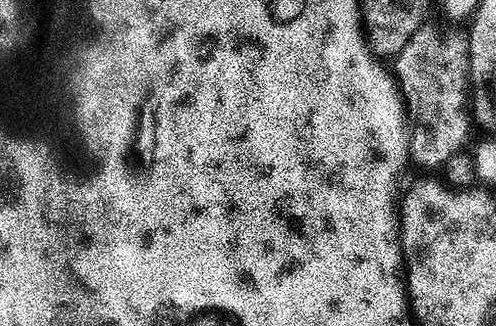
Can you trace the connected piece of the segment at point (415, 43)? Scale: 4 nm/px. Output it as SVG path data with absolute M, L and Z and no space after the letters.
M429 29L417 30L395 59L396 65L401 65L395 70L397 89L401 92L411 119L409 153L412 161L418 162L425 170L433 170L436 166L444 167L453 157L460 155L464 151L465 141L469 138L469 126L471 127L471 114L467 109L471 102L468 53L462 47L460 50L453 42L444 42L435 31Z

